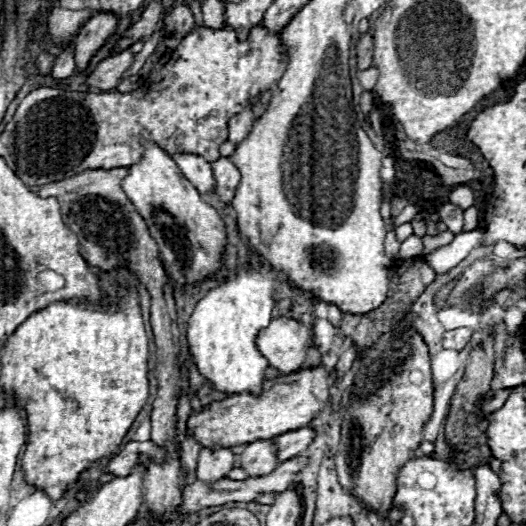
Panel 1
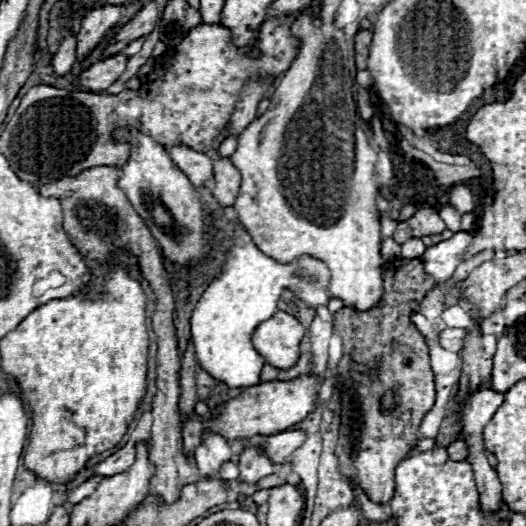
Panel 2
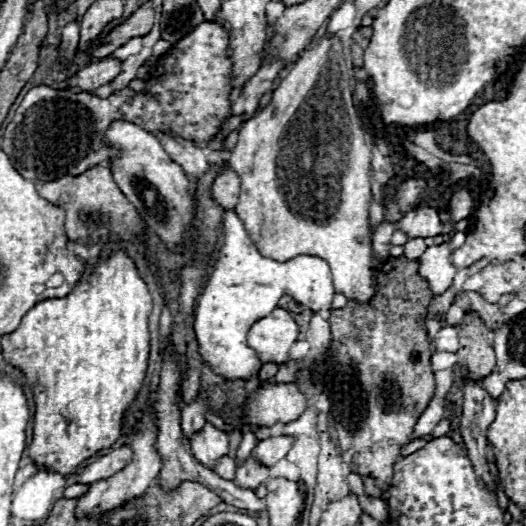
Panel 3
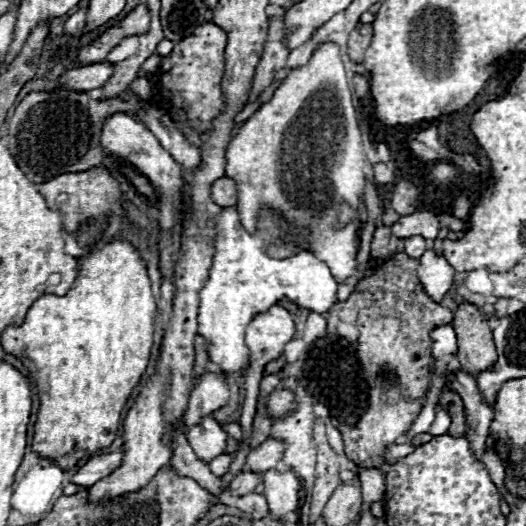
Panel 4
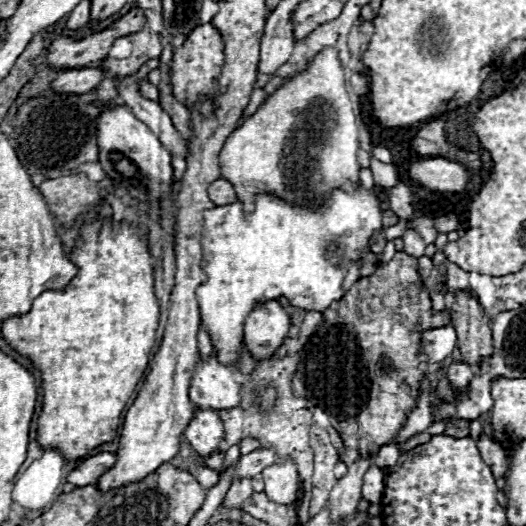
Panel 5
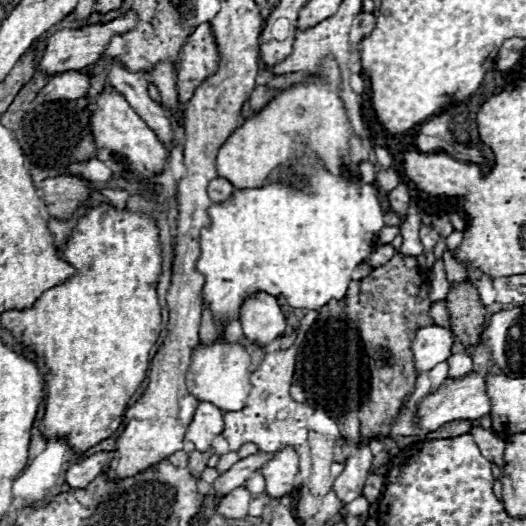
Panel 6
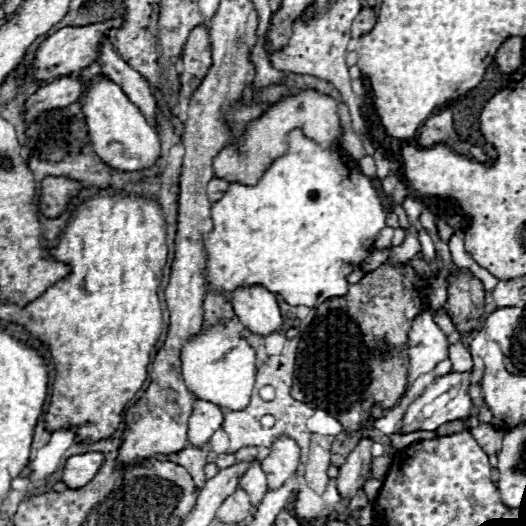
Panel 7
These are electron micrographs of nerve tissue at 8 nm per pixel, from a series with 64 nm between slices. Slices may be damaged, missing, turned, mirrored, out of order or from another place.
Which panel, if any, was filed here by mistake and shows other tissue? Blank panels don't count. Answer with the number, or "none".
none

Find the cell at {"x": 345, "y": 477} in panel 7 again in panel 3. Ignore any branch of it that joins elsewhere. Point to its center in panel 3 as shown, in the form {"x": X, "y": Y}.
{"x": 340, "y": 519}

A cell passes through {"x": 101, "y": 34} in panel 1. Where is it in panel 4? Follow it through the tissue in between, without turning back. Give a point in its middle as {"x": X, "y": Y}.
{"x": 110, "y": 1}

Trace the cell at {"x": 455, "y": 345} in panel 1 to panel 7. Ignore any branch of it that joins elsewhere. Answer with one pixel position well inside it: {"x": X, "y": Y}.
{"x": 428, "y": 344}

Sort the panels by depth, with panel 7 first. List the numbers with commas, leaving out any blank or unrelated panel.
7, 6, 5, 4, 3, 2, 1

